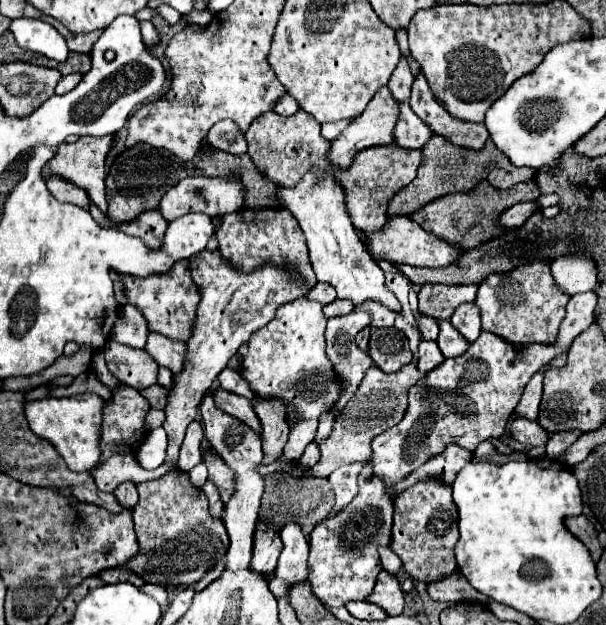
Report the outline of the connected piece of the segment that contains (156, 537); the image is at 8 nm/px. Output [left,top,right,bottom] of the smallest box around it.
[126,471,228,587]

